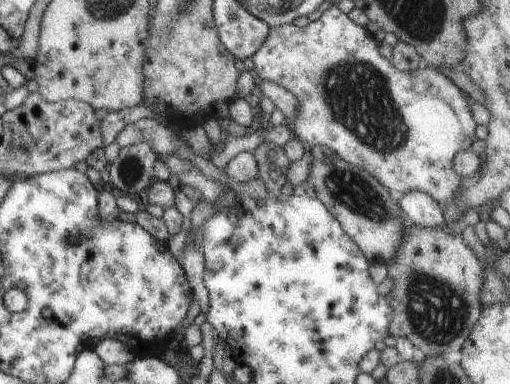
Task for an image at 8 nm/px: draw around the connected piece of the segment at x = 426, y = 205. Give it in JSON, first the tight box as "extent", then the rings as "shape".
{"extent":[398,189,446,228],"shape":[[[412,189],[405,192],[398,204],[406,220],[416,225],[434,228],[446,224],[443,208],[429,194]]]}

